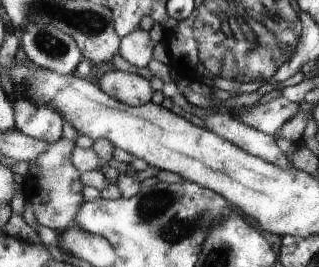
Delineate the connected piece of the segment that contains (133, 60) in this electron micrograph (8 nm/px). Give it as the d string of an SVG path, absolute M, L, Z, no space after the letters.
M138 28L121 38L119 54L128 64L141 69L153 59L154 49L155 44L152 43L149 31Z

